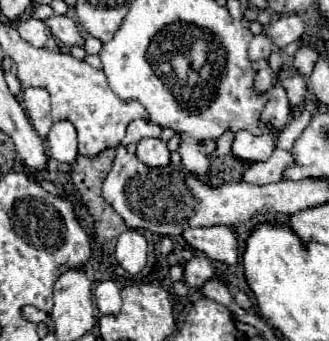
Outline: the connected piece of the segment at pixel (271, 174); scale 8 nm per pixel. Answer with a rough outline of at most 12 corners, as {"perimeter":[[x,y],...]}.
{"perimeter":[[275,149],[267,161],[243,171],[243,181],[253,185],[277,183],[291,153]]}

